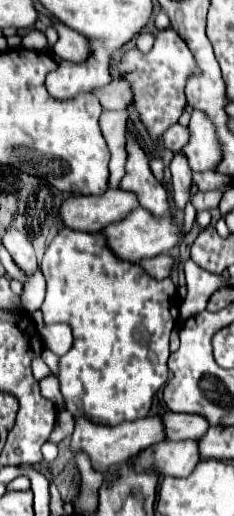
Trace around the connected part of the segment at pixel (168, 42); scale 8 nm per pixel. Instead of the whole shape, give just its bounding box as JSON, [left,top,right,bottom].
[113,29,195,139]

